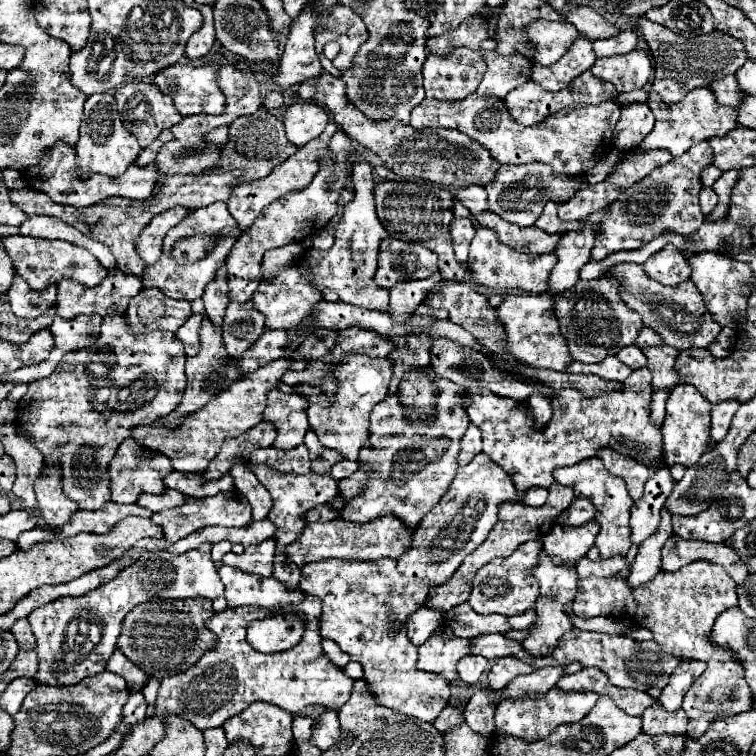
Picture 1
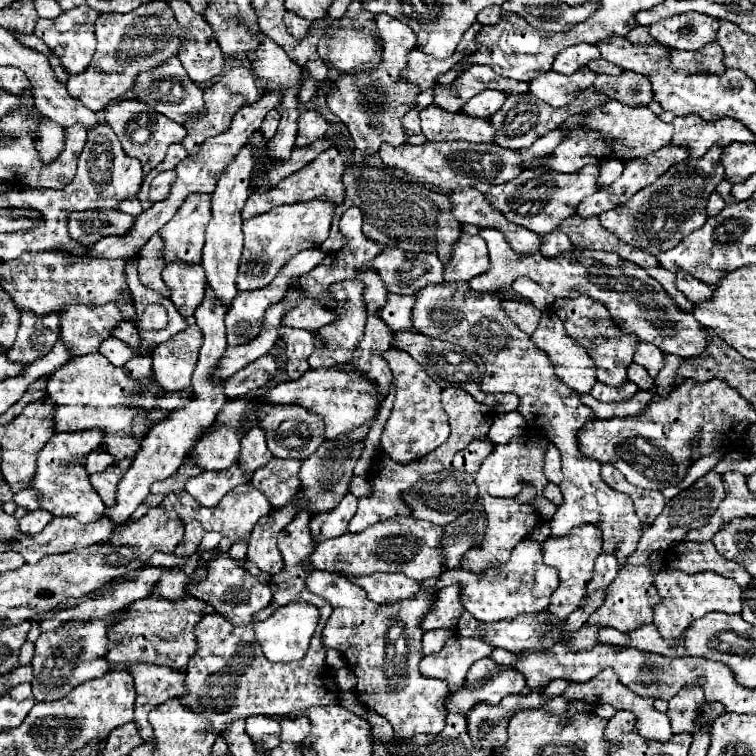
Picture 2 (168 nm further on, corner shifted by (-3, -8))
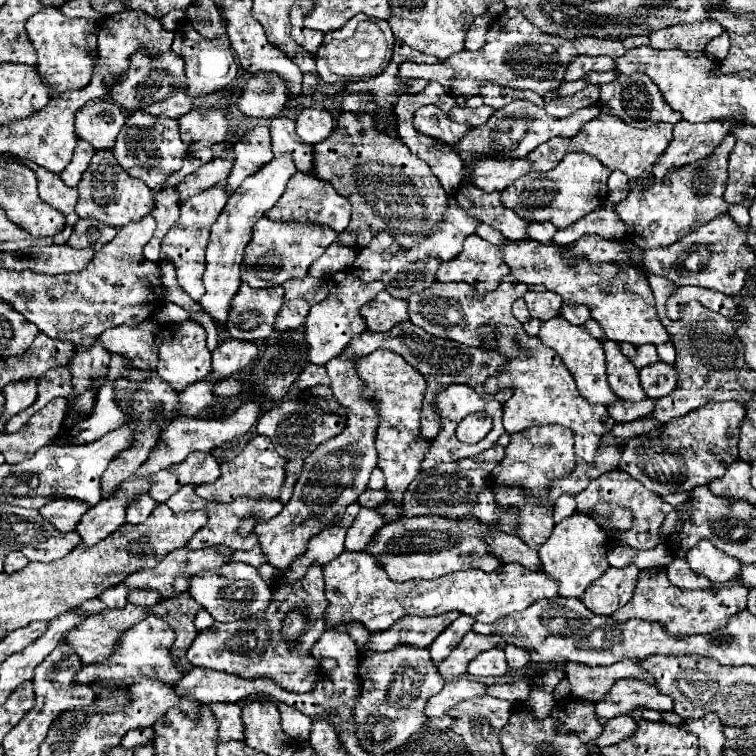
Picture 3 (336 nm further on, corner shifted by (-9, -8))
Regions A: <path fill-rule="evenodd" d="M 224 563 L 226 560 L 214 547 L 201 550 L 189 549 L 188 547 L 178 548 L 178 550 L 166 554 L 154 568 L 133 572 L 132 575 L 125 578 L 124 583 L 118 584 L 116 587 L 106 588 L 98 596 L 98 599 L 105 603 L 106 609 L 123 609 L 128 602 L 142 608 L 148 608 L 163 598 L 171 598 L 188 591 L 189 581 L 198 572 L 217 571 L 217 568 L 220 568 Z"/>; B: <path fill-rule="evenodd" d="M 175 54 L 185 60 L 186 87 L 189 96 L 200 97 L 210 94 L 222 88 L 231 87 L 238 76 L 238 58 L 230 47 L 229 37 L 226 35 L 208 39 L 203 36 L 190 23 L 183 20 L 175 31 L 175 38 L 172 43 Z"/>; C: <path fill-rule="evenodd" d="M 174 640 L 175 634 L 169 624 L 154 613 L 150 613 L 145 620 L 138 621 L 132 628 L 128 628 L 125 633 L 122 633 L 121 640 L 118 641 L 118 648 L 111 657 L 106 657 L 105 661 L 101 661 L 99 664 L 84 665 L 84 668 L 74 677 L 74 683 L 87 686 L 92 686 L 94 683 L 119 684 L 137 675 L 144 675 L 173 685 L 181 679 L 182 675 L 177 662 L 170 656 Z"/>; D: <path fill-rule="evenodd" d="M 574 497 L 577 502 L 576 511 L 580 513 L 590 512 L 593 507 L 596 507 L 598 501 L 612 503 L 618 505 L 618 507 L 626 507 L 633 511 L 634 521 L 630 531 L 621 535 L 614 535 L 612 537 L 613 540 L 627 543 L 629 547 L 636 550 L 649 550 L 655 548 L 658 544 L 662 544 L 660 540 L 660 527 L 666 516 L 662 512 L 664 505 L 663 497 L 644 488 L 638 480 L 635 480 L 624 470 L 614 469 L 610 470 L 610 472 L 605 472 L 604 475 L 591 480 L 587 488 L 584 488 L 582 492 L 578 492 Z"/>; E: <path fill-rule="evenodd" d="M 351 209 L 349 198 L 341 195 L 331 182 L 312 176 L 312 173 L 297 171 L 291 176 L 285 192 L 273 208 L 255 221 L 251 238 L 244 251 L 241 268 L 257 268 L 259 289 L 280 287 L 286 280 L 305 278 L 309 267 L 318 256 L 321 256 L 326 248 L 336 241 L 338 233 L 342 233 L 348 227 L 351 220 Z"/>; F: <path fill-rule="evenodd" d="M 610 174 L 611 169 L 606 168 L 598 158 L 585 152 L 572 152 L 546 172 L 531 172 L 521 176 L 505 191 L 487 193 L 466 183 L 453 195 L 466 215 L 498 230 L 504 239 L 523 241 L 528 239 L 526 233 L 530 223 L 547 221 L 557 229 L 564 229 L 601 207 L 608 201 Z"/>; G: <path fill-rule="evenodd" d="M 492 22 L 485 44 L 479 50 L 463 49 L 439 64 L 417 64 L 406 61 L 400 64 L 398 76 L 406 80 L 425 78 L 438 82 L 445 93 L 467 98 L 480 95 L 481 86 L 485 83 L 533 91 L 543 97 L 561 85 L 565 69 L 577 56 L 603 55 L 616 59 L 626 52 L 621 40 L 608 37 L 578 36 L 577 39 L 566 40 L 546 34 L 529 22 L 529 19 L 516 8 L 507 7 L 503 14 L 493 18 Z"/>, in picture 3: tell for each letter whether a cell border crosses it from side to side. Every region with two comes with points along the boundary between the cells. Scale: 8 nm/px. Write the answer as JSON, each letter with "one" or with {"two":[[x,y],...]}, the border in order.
{"A":{"two":[[162,598],[154,590],[134,589],[128,595],[128,601]]},"B":"one","C":"one","D":"one","E":{"two":[[263,215],[276,220],[325,223],[338,232]]},"F":{"two":[[500,192],[499,200],[506,207],[530,222]]},"G":"one"}

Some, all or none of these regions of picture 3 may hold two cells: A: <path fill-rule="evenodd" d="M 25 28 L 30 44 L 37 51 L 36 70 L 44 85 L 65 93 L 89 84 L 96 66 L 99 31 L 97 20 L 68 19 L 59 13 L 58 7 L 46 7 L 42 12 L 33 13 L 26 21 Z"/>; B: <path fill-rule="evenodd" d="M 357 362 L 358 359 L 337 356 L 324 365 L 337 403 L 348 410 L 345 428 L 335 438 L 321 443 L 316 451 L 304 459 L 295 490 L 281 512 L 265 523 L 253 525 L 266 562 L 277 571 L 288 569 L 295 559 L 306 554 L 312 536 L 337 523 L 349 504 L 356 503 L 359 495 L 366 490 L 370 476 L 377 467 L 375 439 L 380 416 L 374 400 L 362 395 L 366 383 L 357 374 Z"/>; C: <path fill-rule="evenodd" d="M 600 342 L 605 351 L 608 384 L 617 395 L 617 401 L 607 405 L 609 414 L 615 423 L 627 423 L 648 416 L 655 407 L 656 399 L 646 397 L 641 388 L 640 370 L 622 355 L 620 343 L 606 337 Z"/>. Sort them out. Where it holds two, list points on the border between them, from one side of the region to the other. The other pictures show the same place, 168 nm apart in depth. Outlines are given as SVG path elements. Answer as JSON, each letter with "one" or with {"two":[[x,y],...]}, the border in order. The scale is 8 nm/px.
{"A":"one","B":"one","C":{"two":[[617,397],[628,399],[632,402],[645,397]]}}

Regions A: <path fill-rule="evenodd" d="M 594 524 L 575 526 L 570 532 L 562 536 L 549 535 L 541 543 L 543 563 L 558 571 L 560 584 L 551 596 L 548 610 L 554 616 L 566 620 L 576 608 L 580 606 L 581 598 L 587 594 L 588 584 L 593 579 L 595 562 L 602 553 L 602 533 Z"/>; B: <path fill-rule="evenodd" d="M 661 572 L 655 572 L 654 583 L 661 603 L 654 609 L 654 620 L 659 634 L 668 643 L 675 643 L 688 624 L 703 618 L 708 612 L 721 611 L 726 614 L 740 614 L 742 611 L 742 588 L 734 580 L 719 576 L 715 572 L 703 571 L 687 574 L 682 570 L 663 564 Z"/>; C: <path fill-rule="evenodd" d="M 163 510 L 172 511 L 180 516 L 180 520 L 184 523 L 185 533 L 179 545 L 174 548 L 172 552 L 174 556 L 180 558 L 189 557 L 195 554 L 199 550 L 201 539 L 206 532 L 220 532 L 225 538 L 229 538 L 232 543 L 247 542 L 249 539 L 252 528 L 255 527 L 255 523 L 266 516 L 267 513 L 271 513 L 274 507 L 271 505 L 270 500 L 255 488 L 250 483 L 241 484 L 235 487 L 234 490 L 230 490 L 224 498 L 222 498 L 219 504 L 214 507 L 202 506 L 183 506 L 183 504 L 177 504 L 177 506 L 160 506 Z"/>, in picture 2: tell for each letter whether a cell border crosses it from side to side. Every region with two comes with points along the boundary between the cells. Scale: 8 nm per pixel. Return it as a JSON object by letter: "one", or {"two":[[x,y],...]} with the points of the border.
{"A":"one","B":"one","C":"one"}

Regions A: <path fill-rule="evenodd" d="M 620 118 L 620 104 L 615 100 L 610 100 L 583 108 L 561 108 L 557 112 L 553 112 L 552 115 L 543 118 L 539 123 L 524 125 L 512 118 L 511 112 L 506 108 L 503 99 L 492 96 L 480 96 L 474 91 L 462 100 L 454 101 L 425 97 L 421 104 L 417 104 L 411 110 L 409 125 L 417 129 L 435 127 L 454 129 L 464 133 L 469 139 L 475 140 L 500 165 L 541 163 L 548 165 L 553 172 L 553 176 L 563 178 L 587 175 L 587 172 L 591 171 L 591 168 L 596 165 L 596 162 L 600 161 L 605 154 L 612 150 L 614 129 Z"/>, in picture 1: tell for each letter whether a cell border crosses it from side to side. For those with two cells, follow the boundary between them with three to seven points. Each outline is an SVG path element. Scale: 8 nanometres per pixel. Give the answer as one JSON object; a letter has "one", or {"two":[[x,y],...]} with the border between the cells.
{"A":"one"}

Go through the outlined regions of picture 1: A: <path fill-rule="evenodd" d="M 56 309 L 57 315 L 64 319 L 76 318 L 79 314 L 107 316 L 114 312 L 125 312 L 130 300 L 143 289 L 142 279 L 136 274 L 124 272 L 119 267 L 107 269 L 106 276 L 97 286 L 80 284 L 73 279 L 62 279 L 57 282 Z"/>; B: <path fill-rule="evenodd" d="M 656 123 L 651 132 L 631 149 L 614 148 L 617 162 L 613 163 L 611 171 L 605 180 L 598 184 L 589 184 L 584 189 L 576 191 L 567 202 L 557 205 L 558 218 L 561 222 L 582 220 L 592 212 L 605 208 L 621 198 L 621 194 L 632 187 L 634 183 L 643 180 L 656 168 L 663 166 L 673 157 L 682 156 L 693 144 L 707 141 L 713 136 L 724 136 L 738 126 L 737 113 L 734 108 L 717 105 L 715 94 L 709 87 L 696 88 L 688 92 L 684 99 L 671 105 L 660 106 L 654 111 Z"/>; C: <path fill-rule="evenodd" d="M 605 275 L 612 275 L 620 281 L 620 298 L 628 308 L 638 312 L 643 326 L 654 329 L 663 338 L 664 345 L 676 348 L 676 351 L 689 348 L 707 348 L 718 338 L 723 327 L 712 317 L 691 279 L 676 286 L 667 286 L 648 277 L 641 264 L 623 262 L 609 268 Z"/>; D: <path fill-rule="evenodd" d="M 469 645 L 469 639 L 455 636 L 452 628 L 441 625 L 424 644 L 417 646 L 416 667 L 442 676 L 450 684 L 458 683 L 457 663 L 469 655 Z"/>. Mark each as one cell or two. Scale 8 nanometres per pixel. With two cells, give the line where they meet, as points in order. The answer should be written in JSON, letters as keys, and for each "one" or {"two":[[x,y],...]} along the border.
{"A":"one","B":{"two":[[672,157],[665,149],[657,148],[627,156],[613,171]]},"C":"one","D":"one"}

